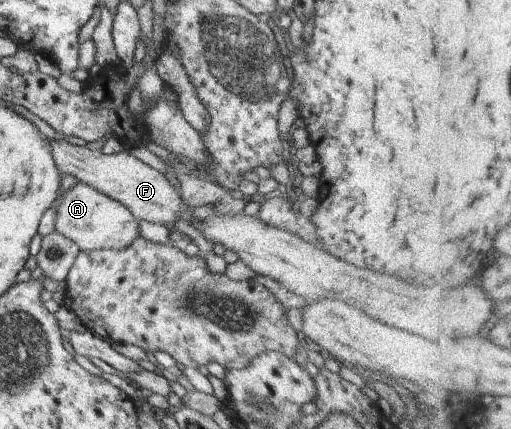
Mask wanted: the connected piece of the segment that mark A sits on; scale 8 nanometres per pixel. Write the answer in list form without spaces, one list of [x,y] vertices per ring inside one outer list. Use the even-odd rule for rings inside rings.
[[[77,182],[65,191],[58,190],[52,204],[56,205],[54,230],[80,250],[120,250],[139,236],[137,220],[124,205],[84,183]]]

